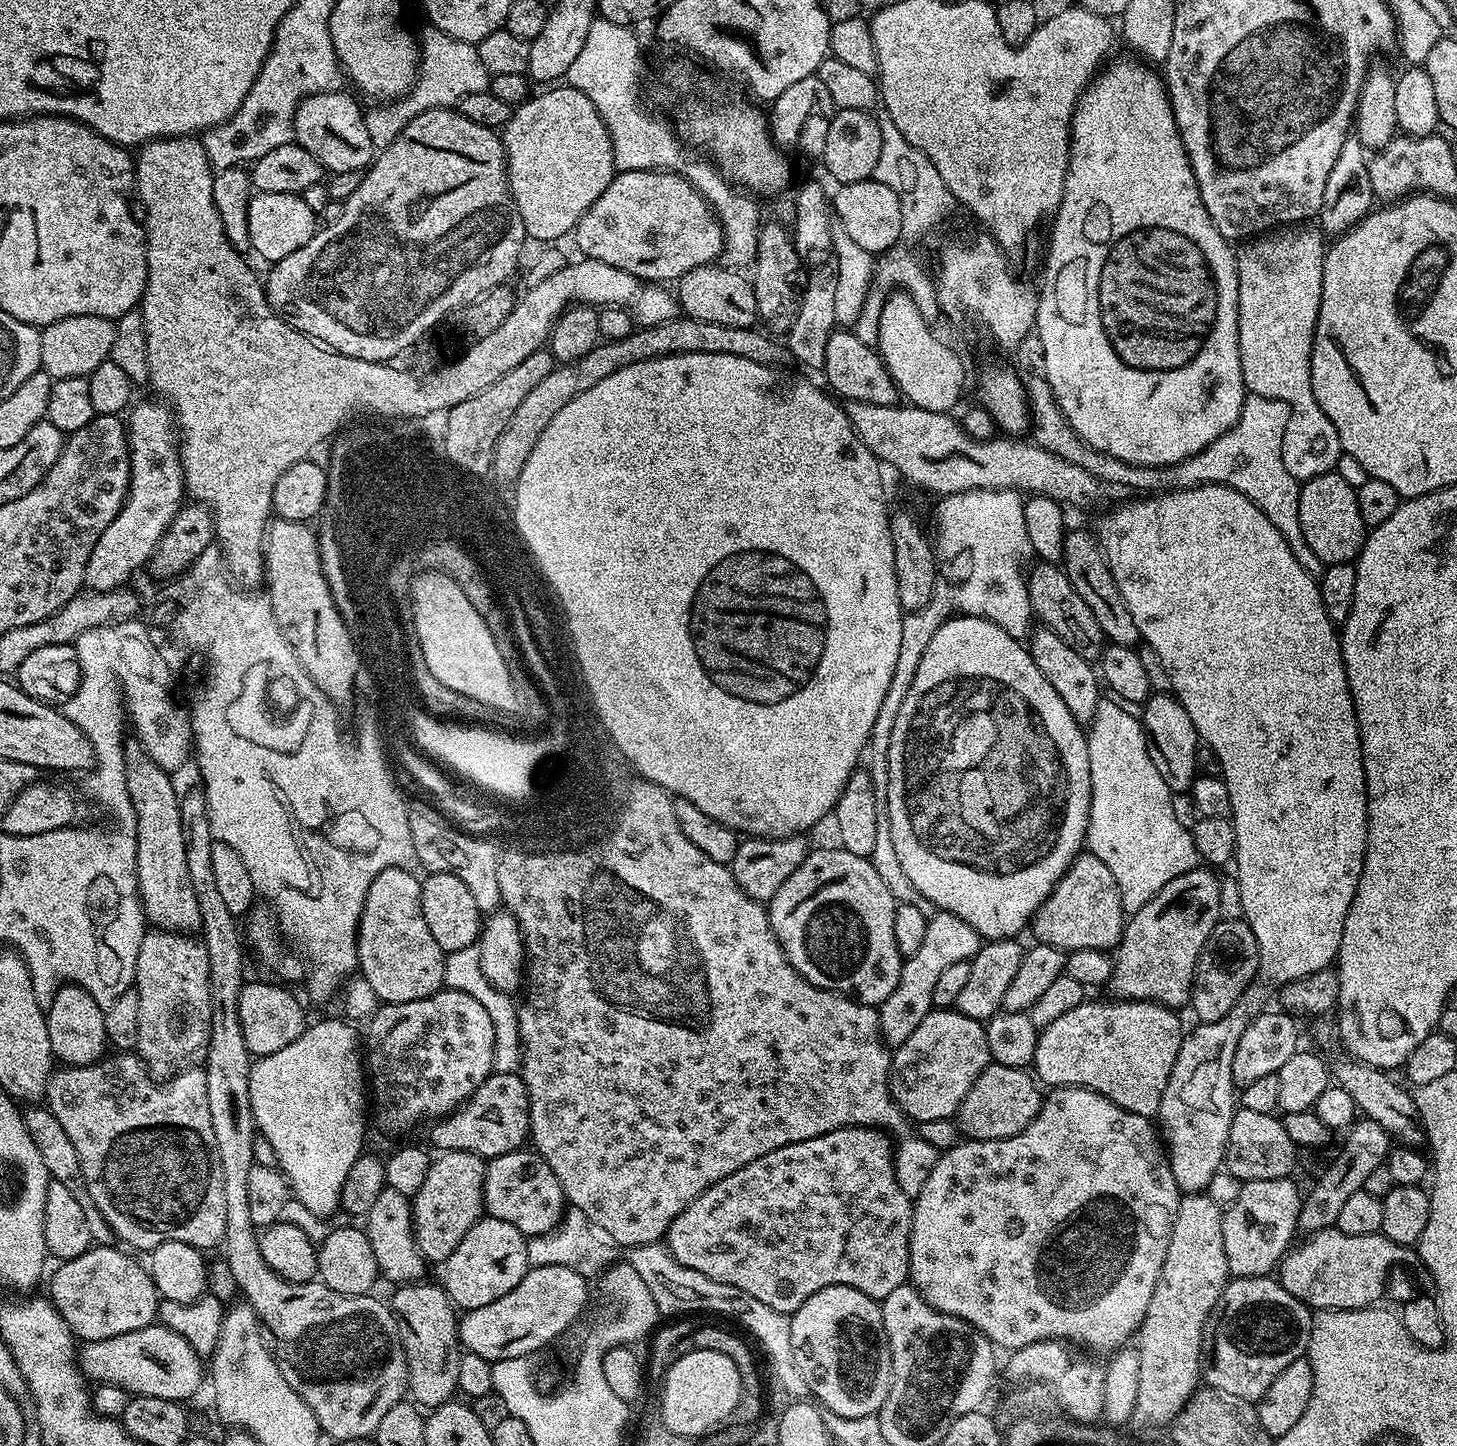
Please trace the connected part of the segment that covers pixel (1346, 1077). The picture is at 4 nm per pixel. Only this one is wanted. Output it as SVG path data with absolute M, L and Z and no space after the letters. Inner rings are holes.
M1339 1054L1330 1060L1330 1076L1333 1081L1350 1098L1354 1098L1356 1107L1361 1117L1378 1122L1382 1130L1388 1132L1393 1141L1410 1148L1420 1148L1425 1143L1424 1123L1418 1114L1413 1093L1403 1092L1394 1081L1391 1080L1387 1071L1372 1068L1363 1064L1361 1060L1354 1060L1347 1054Z

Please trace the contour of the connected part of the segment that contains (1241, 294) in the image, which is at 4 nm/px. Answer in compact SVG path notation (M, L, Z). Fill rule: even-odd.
M1301 222L1291 226L1281 226L1275 230L1269 230L1247 242L1239 245L1236 252L1236 265L1238 266L1238 350L1240 351L1240 365L1242 366L1242 378L1247 391L1253 395L1284 401L1290 408L1290 418L1286 422L1286 430L1283 436L1338 436L1338 430L1327 418L1317 399L1314 398L1312 388L1312 347L1316 337L1316 323L1318 322L1318 310L1322 302L1322 274L1324 273L1324 253L1326 251L1326 237L1319 227L1309 226Z

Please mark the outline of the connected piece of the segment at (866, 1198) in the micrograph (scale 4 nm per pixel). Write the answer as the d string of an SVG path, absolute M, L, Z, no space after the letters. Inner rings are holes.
M836 1128L833 1132L827 1130L814 1134L808 1140L794 1142L790 1146L782 1146L778 1150L770 1150L770 1154L762 1154L762 1158L754 1158L742 1170L734 1170L726 1178L714 1182L686 1210L674 1218L668 1227L666 1247L673 1258L682 1266L690 1270L698 1270L706 1274L706 1278L714 1278L714 1282L722 1282L726 1286L734 1286L739 1292L750 1294L750 1298L758 1298L770 1310L779 1312L797 1312L818 1290L830 1286L850 1286L866 1294L871 1300L877 1302L886 1298L886 1294L898 1290L908 1280L908 1267L910 1266L910 1230L912 1229L913 1197L907 1196L896 1181L896 1162L894 1159L893 1141L888 1141L884 1132L876 1128Z

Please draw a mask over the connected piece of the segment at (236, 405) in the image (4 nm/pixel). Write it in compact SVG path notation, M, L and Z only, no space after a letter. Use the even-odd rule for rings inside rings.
M195 135L190 136L169 136L167 138L161 138L158 140L149 140L147 144L143 145L135 153L134 156L134 167L136 169L136 182L134 185L135 195L140 195L140 204L144 207L144 216L142 215L142 223L144 225L144 239L148 241L146 246L146 266L148 267L148 277L146 278L146 286L144 287L144 298L138 305L138 311L142 322L144 323L144 329L146 330L146 358L148 359L148 384L150 388L153 388L157 392L155 395L159 397L161 401L167 403L175 423L178 425L178 451L180 453L180 465L184 471L184 486L187 495L191 497L193 501L201 504L207 504L208 509L212 512L212 521L216 527L216 535L214 537L215 543L218 545L222 553L222 563L226 569L227 575L231 577L237 585L243 586L245 589L252 590L256 583L265 579L264 574L264 537L267 533L268 526L270 523L270 517L273 515L274 509L272 507L272 495L274 494L274 486L278 482L278 478L282 478L282 474L286 474L286 470L290 470L290 466L294 466L299 460L311 457L314 449L318 446L317 440L320 440L320 436L324 436L324 432L332 432L332 428L336 428L336 424L340 424L340 420L344 420L344 416L348 416L348 412L352 412L352 408L376 408L376 412L384 412L384 408L392 408L392 404L386 404L384 402L384 380L404 380L406 378L406 370L403 367L395 368L397 365L392 362L381 362L379 360L359 360L358 358L350 358L346 354L338 354L333 352L330 348L325 348L324 345L316 343L311 340L308 336L293 328L291 324L282 316L276 315L268 304L268 300L264 297L264 285L261 277L256 277L252 273L252 268L247 264L245 257L238 250L234 250L234 246L226 238L226 230L222 230L222 218L218 218L218 210L214 206L214 186L212 185L212 177L214 175L214 169L211 162L206 158L206 150L204 149L203 143ZM252 366L266 366L266 374L276 374L276 380L252 380Z

